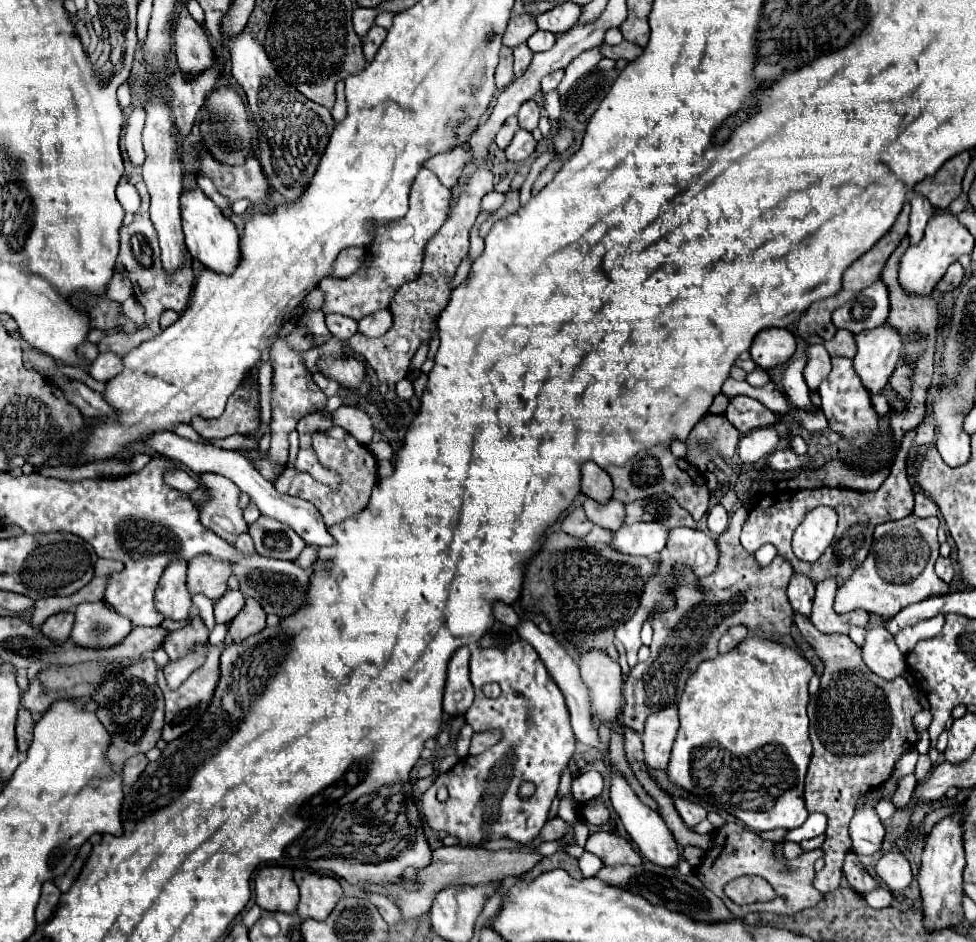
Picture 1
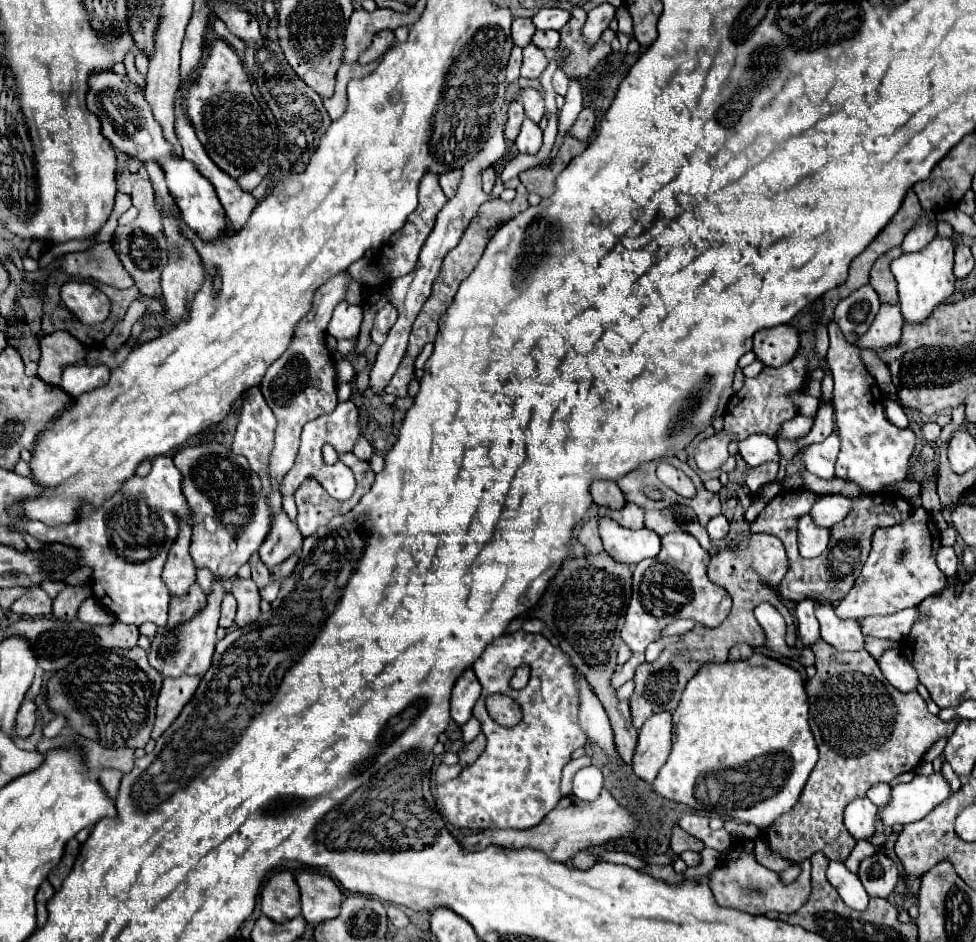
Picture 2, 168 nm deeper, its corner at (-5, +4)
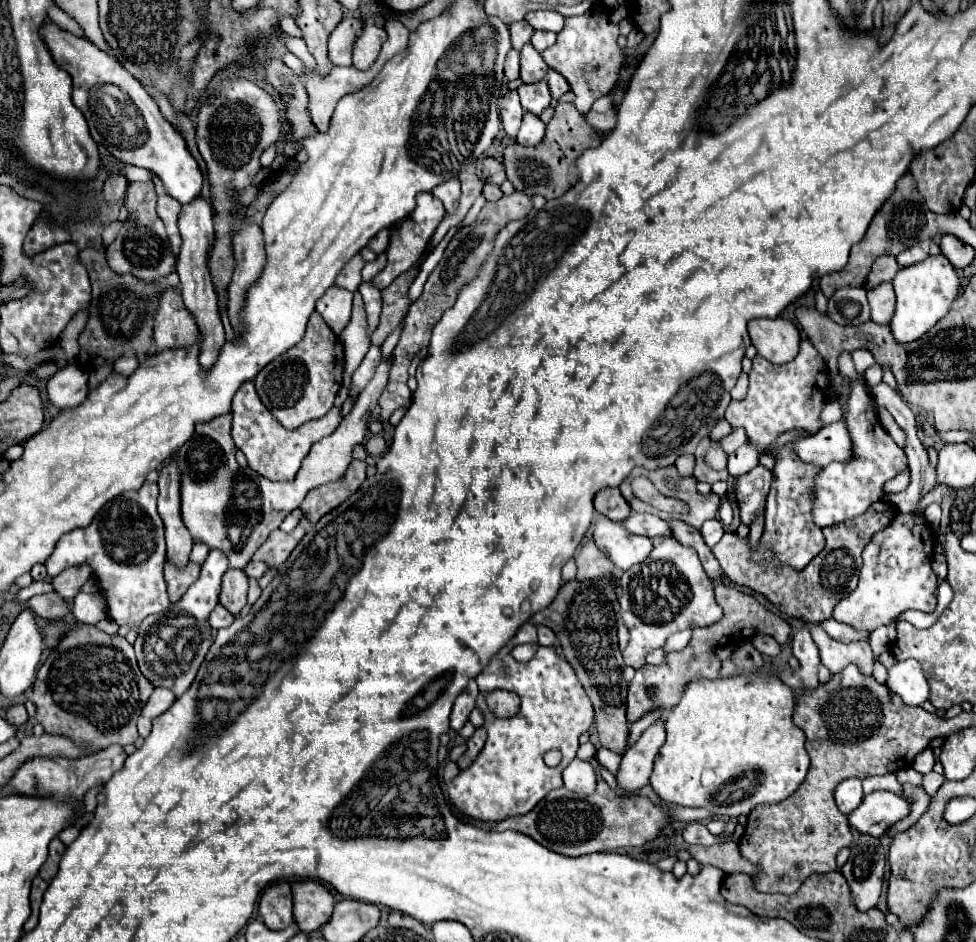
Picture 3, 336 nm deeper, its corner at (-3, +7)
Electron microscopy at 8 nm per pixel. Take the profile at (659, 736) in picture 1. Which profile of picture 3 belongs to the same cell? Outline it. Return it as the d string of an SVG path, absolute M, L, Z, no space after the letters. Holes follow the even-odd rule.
M658 720L642 732L642 736L638 738L638 742L634 746L628 748L628 752L622 756L622 764L616 772L616 784L622 792L632 794L648 784L654 758L656 758L660 746L664 744L664 740L666 740L664 722Z

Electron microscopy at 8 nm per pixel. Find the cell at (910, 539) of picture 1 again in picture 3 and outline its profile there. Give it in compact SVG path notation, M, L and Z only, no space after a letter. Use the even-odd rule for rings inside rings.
M896 514L890 526L876 532L866 544L862 552L864 564L860 568L858 588L836 604L832 618L856 630L874 632L876 628L894 622L906 610L934 612L934 594L938 590L938 578L930 568L934 544L934 534L924 528L920 518L910 514Z

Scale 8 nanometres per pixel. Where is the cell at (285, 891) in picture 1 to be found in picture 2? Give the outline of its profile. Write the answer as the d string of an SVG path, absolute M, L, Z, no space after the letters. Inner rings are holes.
M286 869L276 871L260 893L260 907L266 917L276 923L300 915L300 889L294 875Z

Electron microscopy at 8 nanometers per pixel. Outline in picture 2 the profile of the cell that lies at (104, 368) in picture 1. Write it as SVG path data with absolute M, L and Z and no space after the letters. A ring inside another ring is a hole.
M70 365L64 369L60 387L76 399L78 395L82 395L86 391L102 387L104 383L108 383L108 379L110 379L110 367L106 367L106 365L96 365L96 367Z

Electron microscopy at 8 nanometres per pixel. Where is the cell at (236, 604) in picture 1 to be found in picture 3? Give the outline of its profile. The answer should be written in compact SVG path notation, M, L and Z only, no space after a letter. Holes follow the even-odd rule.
M220 604L212 610L212 614L210 614L210 626L212 628L216 628L216 630L220 630L220 628L226 628L226 626L230 626L234 622L234 616L230 614L230 612L226 612L226 608L222 608Z

